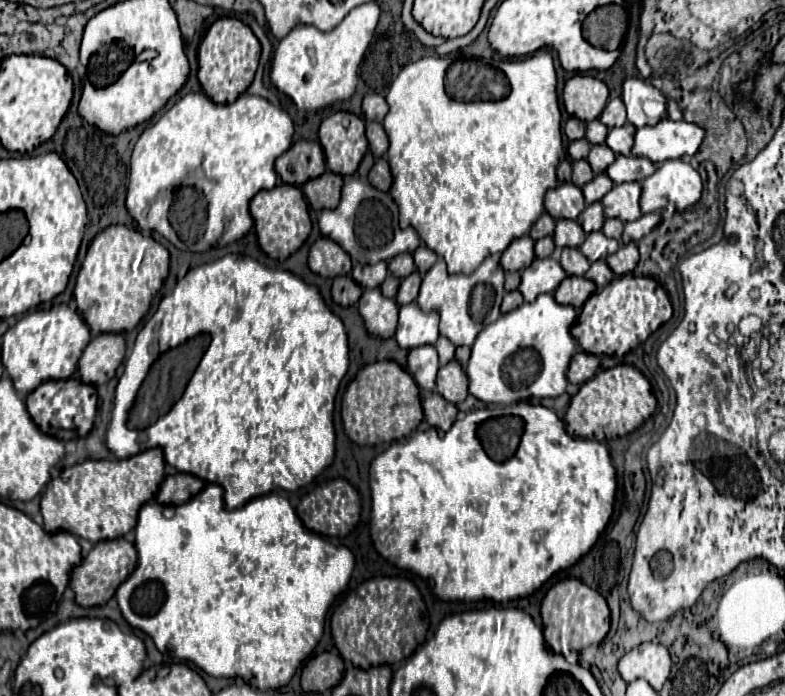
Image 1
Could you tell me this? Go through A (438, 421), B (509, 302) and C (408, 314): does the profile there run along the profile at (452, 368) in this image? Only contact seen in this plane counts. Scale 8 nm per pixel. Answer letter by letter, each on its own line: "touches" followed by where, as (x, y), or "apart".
A: touches (446, 399)
B: apart
C: apart

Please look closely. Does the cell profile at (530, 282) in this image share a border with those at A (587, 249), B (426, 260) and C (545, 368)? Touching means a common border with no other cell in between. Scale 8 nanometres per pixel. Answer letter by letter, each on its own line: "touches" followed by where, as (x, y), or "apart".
A: apart
B: apart
C: touches (538, 295)

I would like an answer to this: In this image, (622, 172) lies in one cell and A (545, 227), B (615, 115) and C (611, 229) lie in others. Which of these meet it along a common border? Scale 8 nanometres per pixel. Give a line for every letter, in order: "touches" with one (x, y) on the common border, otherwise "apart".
A: apart
B: apart
C: apart

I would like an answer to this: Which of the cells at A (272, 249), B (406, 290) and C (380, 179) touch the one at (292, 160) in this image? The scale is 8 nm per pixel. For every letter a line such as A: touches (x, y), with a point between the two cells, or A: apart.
A: touches (289, 183)
B: apart
C: apart

